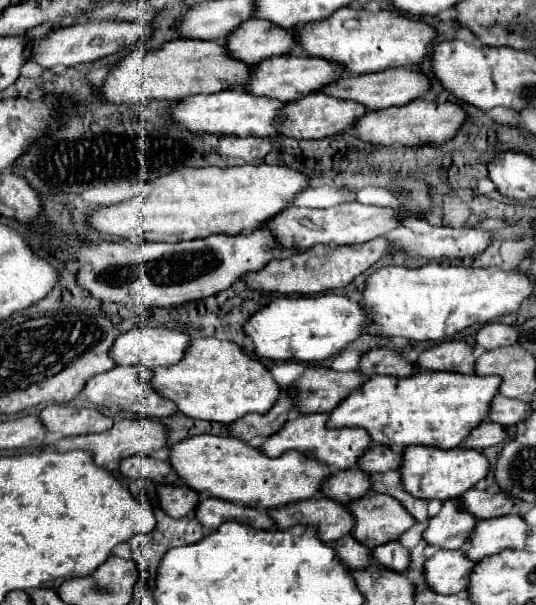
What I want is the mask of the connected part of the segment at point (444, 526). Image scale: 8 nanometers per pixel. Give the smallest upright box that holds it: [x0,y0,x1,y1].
[423,499,477,549]

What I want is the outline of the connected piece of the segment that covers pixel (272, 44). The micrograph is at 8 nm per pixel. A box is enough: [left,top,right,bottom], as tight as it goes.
[225,19,297,65]

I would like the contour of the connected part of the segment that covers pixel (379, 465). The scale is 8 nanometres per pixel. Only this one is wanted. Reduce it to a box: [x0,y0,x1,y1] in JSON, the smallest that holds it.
[357,445,401,475]

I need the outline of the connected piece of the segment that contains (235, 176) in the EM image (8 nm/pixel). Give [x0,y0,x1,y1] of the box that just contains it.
[89,165,307,243]

